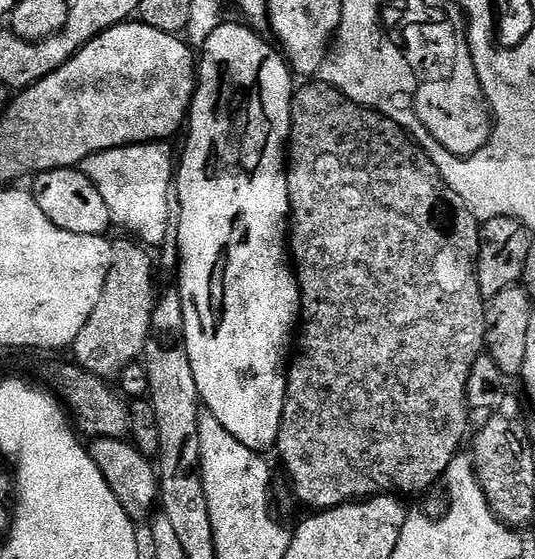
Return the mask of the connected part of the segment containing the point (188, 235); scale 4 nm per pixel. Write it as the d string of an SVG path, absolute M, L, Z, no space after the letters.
M241 21L236 22L222 22L199 51L199 78L187 120L189 140L185 143L185 152L182 155L180 152L179 166L175 171L175 203L176 206L177 203L181 206L181 216L178 219L176 216L175 219L175 239L177 235L175 243L179 248L179 276L181 275L179 290L183 301L187 353L191 357L191 369L195 373L195 385L201 394L204 410L215 413L215 417L219 417L219 425L223 425L223 429L227 429L231 437L235 437L253 451L264 452L265 447L272 448L277 441L279 425L283 417L285 390L289 384L287 364L291 359L291 348L295 343L294 331L301 314L301 287L297 284L294 268L287 265L287 232L291 226L287 144L295 82L293 83L294 76L284 54L272 42L264 43L261 40L264 38L252 27Z

